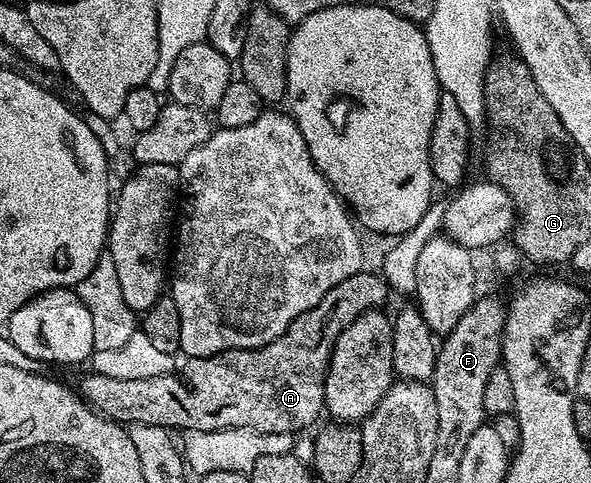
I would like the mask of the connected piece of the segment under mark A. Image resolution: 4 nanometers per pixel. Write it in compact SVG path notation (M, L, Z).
M367 272L349 275L349 279L337 283L337 287L333 287L333 291L329 291L321 303L293 319L282 335L261 347L230 349L215 353L212 357L187 357L178 371L164 377L155 375L153 379L112 379L109 375L87 371L77 384L77 392L96 413L120 423L152 425L172 431L252 429L258 433L298 434L298 429L309 428L318 419L319 412L324 412L323 384L327 378L327 364L331 361L331 352L341 331L345 331L345 327L349 327L357 315L379 309L382 301L389 296L389 288L383 277L378 272Z

